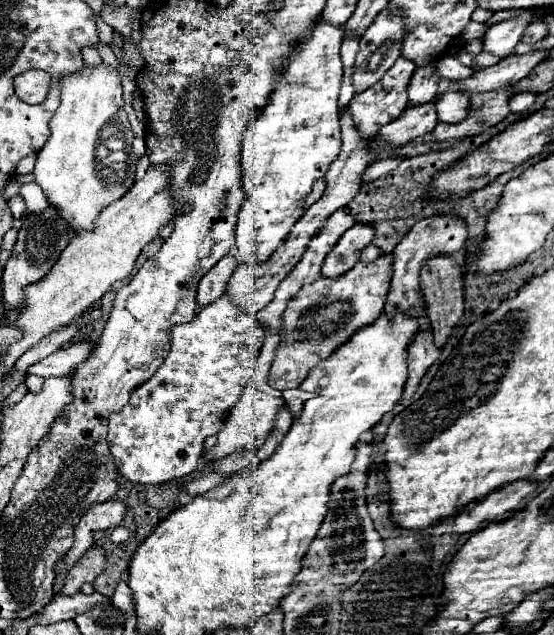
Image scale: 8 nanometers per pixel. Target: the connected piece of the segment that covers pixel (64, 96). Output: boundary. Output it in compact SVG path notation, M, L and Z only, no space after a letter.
M102 62L98 66L84 66L78 72L64 74L60 78L58 88L60 88L60 106L50 120L52 134L44 144L44 148L38 152L34 176L36 184L44 190L48 202L60 210L60 216L66 218L66 222L72 226L74 232L92 230L92 222L96 220L100 210L112 204L116 198L122 198L122 194L130 190L130 186L134 184L134 174L138 164L138 158L132 152L134 132L124 110L122 76L118 68L112 68L110 64Z

